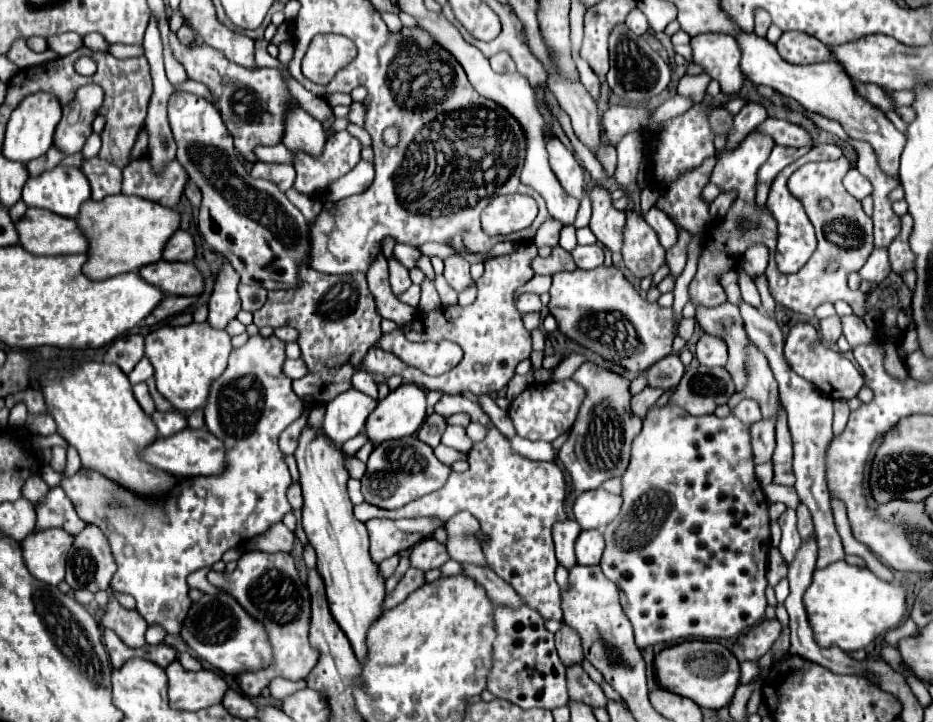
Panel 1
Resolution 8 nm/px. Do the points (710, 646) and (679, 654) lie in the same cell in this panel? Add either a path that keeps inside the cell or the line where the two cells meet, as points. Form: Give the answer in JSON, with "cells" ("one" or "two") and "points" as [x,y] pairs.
{"cells":"one","points":[[694,648]]}

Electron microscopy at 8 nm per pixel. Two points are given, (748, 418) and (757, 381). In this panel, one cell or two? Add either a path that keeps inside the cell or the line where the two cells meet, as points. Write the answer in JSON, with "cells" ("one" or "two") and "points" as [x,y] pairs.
{"cells":"two","points":[[731,409],[736,407],[736,405],[738,405],[738,403],[740,403],[742,399],[752,398],[760,402],[763,418]]}

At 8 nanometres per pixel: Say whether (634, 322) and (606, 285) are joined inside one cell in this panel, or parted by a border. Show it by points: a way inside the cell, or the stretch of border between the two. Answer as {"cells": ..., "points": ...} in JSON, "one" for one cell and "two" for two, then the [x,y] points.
{"cells":"one","points":[[621,304]]}

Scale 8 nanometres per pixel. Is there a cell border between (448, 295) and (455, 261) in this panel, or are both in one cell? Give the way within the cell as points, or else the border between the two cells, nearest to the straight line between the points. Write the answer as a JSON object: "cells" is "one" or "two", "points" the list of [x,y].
{"cells":"two","points":[[443,275],[448,285],[451,285],[452,289],[458,294]]}

